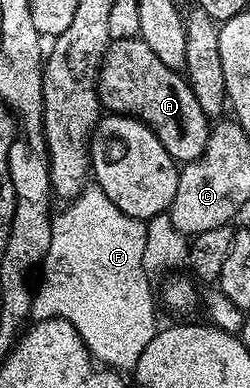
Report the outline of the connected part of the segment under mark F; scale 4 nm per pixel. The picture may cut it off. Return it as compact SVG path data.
M96 185L86 186L85 190L68 204L66 211L59 210L52 216L53 232L51 233L51 245L47 250L44 259L43 272L45 276L41 279L41 284L36 285L35 294L33 296L32 318L38 319L66 319L71 321L73 328L79 333L79 337L85 343L85 348L89 354L93 356L98 364L104 365L110 369L122 369L121 367L136 368L139 357L143 353L143 349L147 349L147 345L151 345L151 341L157 336L159 324L157 324L157 311L153 308L153 291L149 288L150 272L145 271L143 265L143 251L145 241L146 224L142 220L135 217L127 217L119 209L119 205L115 205L115 201L111 201L111 197L107 197L107 193L103 193L103 189Z

